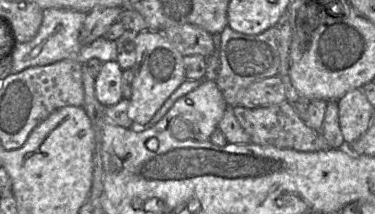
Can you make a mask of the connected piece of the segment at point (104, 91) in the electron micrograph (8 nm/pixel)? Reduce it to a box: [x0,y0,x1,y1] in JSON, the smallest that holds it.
[95,61,123,107]

